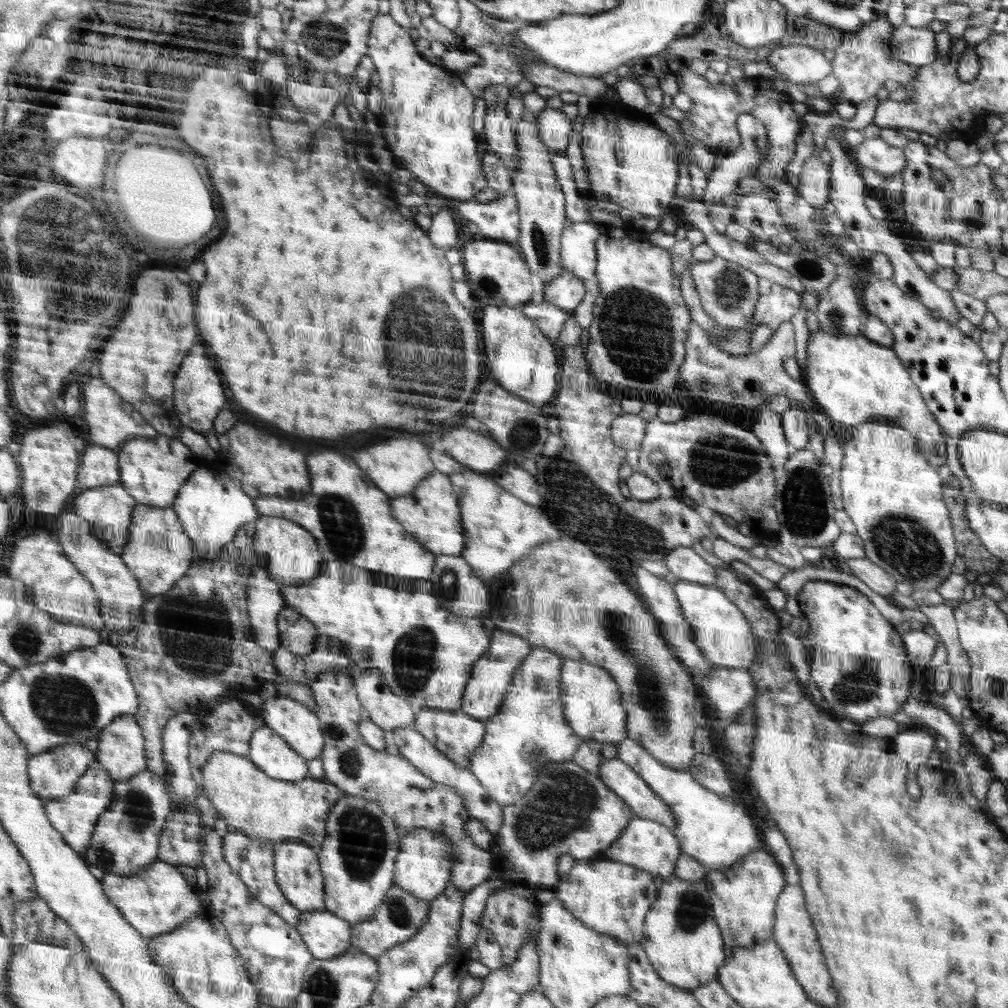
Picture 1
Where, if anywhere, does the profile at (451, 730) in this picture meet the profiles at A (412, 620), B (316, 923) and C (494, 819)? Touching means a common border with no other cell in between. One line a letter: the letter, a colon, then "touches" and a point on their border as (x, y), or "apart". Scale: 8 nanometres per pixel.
A: touches (438, 708)
B: apart
C: touches (438, 748)

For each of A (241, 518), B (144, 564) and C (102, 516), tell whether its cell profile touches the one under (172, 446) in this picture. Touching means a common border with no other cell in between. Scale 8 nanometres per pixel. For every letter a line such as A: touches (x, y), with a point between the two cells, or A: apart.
A: touches (182, 485)
B: touches (155, 506)
C: touches (130, 492)

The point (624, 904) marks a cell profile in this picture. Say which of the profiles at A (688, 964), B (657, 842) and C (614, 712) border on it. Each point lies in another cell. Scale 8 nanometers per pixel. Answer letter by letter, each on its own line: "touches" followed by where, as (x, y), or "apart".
A: touches (645, 919)
B: touches (629, 864)
C: apart

